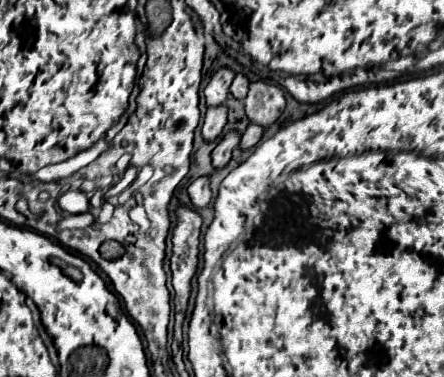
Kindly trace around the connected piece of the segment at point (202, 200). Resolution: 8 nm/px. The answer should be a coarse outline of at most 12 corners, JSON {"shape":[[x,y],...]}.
{"shape":[[201,176],[187,188],[191,204],[201,210],[211,202],[211,180]]}

